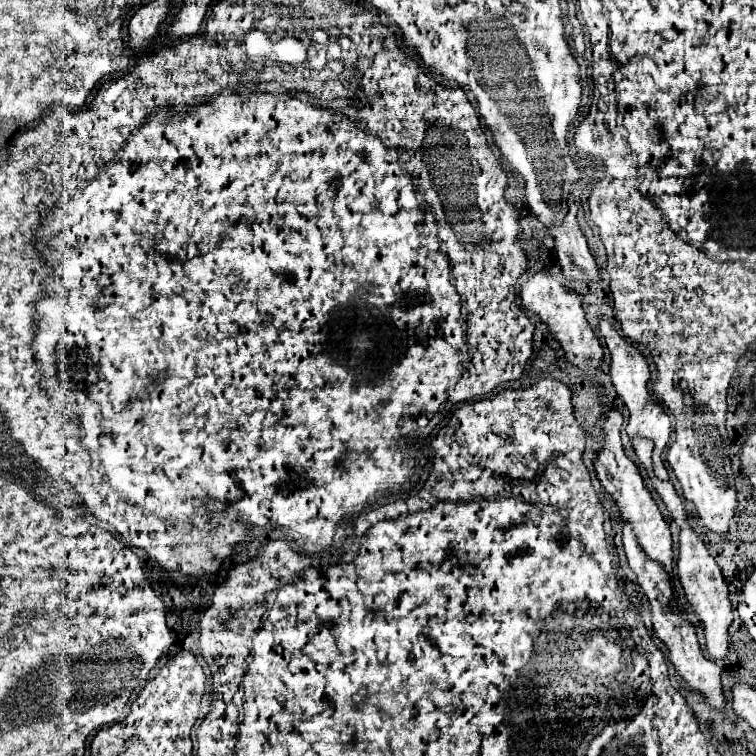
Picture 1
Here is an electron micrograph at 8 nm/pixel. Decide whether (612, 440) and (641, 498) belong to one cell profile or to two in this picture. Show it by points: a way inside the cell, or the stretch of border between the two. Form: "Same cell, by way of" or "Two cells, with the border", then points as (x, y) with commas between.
Same cell, by way of (618, 455), (629, 470)

